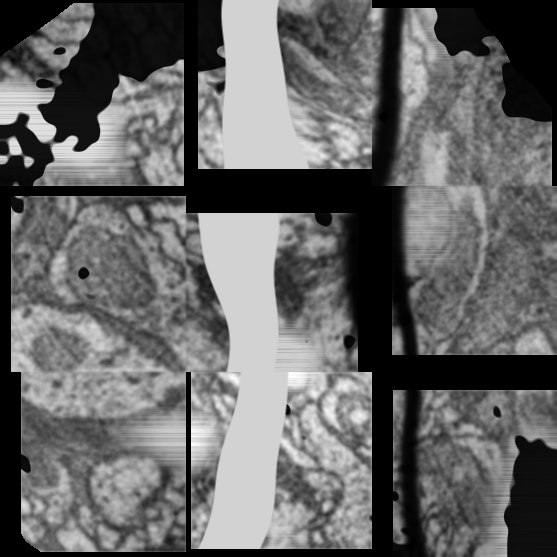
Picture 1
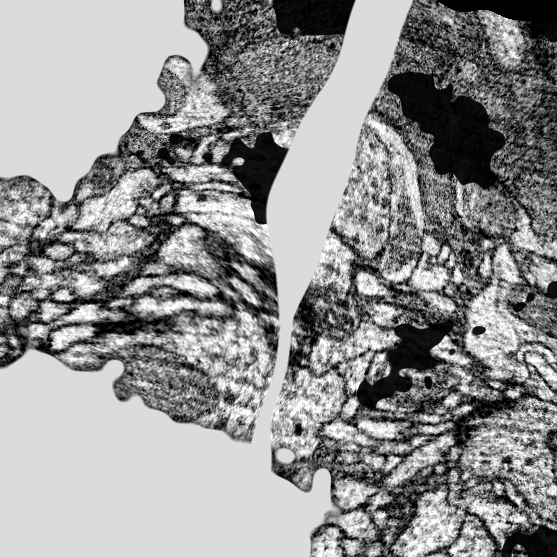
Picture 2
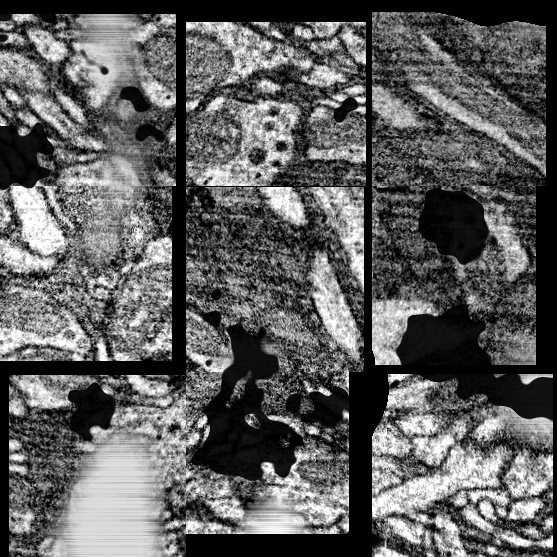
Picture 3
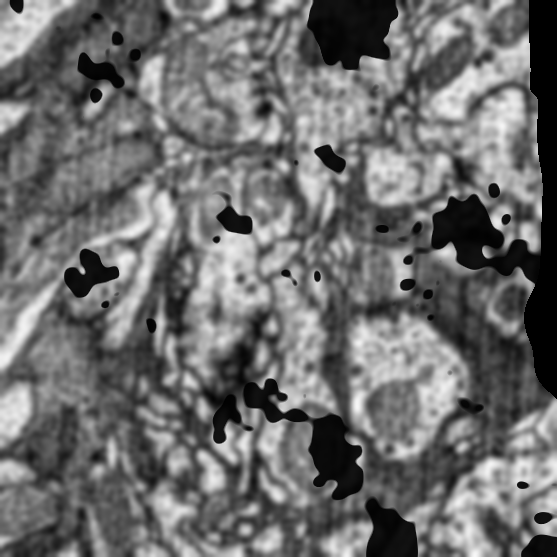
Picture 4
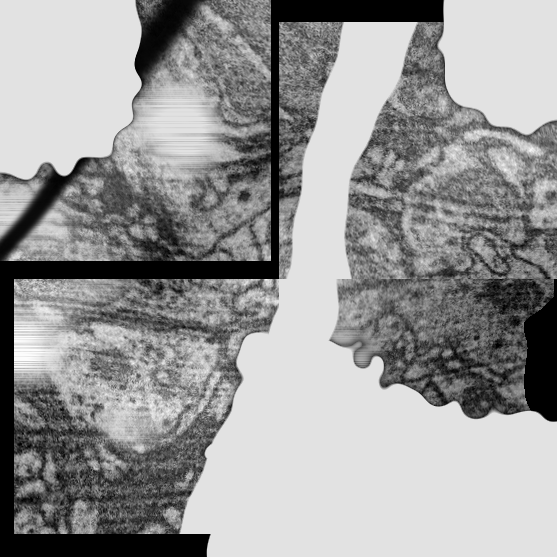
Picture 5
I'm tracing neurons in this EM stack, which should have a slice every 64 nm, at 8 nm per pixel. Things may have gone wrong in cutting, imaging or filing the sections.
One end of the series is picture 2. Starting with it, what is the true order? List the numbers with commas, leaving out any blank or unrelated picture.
2, 5, 1, 4, 3

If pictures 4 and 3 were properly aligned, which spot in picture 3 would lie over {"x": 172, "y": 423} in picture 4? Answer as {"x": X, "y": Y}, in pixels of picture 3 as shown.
{"x": 203, "y": 426}

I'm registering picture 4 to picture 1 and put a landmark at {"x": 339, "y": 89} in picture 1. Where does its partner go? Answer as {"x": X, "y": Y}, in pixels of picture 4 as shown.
{"x": 95, "y": 495}

